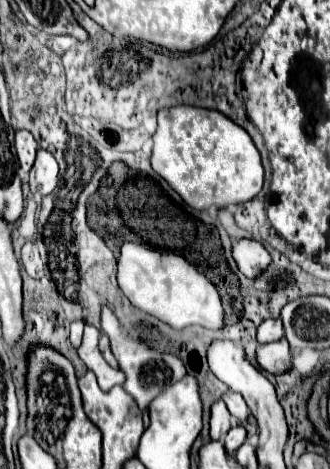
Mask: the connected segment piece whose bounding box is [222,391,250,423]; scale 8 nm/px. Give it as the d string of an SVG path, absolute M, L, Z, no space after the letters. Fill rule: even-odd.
M224 393L224 397L222 397L224 401L226 401L226 405L228 405L228 411L232 413L232 417L236 419L236 421L240 421L240 423L246 423L248 421L248 415L250 415L250 409L248 409L248 405L246 405L246 401L242 399L242 395L238 395L238 393Z

